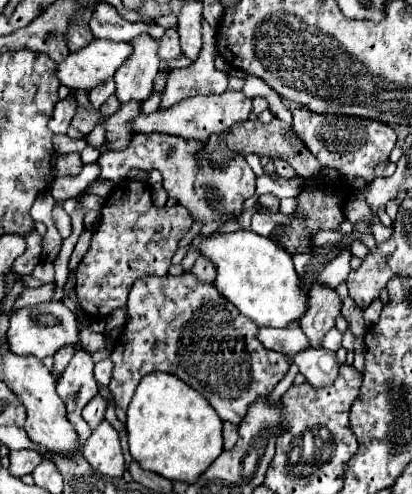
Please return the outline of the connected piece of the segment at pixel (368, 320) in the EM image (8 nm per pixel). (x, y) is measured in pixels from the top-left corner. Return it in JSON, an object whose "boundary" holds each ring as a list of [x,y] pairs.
{"boundary":[[[375,298],[375,300],[373,300],[373,304],[371,304],[371,306],[367,306],[367,308],[363,310],[363,318],[365,318],[365,324],[367,324],[367,326],[373,326],[375,322],[379,322],[381,308],[383,308],[381,300],[379,300],[379,298]]]}

